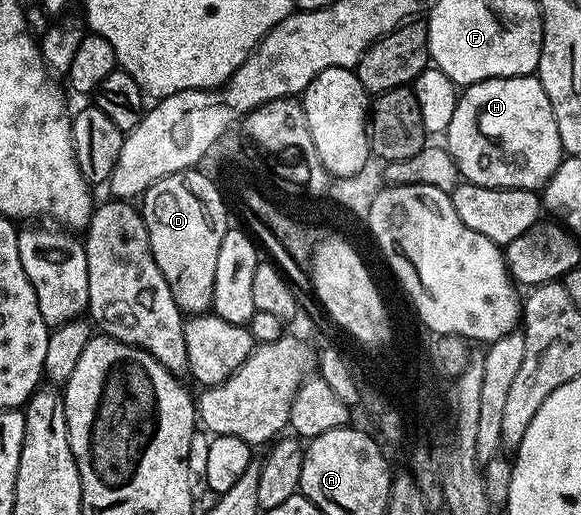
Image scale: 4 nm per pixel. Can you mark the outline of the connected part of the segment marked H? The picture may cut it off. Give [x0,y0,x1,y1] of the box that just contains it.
[443,74,563,191]

